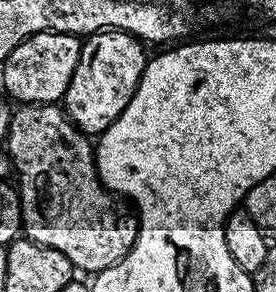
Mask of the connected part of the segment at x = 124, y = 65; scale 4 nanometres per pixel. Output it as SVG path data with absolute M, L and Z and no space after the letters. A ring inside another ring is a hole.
M116 30L97 32L82 43L79 62L75 74L71 74L63 101L63 111L74 128L90 138L97 138L115 122L115 118L119 118L119 114L123 114L145 69L145 51L146 45L136 36Z

